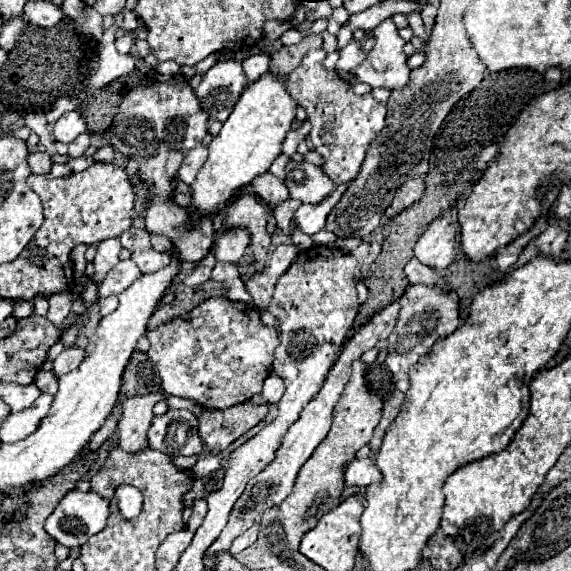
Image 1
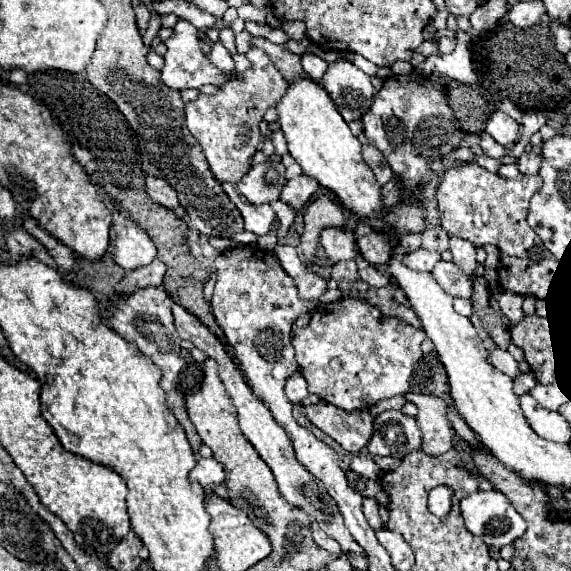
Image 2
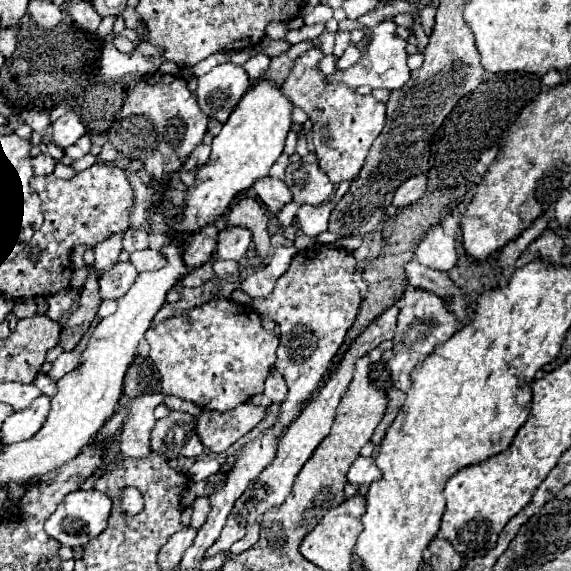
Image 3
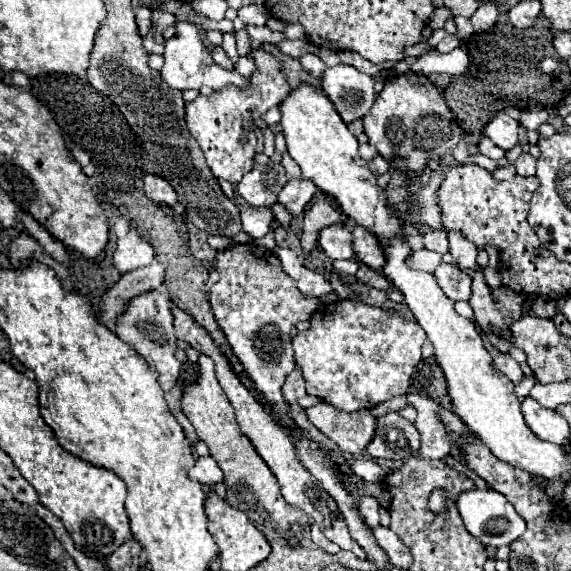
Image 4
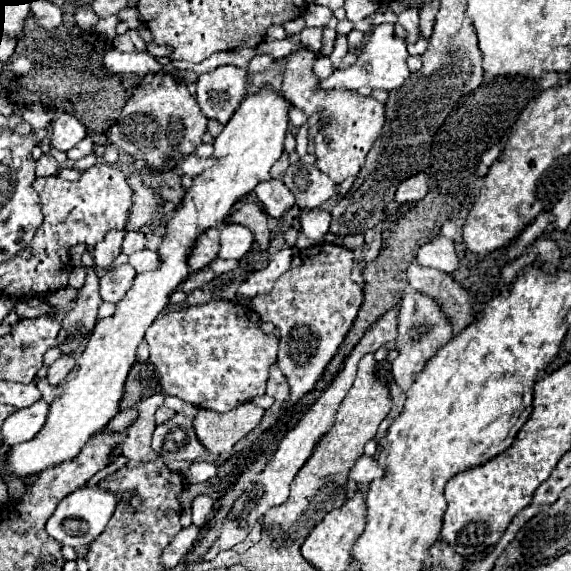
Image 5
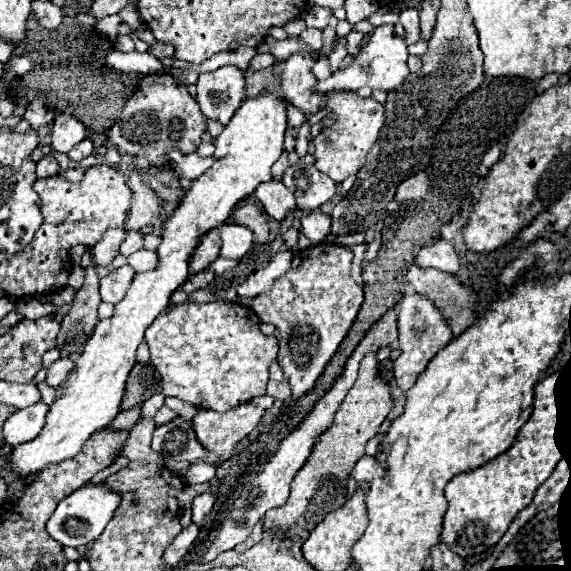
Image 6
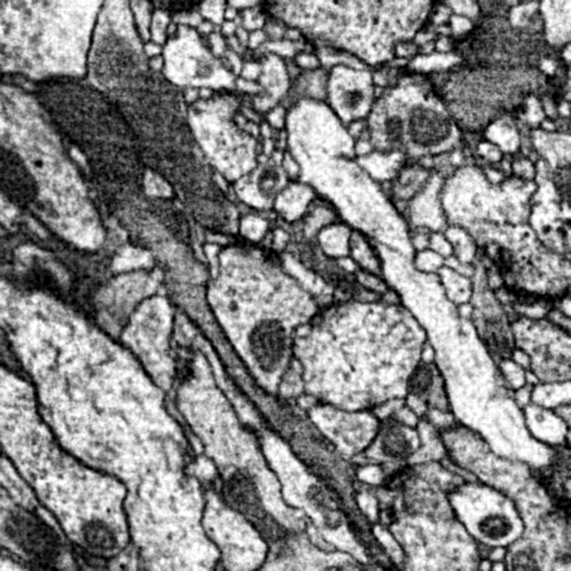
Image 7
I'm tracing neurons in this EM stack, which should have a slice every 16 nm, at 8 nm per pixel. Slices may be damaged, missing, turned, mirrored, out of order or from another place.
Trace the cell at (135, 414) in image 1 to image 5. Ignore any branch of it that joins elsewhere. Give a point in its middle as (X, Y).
(137, 447)

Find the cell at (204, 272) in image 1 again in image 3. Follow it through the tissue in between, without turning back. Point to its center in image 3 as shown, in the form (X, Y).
(199, 276)

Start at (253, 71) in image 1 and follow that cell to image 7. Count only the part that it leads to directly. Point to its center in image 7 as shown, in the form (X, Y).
(305, 60)

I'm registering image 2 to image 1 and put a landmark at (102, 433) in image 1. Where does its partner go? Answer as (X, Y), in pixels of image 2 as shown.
(468, 433)

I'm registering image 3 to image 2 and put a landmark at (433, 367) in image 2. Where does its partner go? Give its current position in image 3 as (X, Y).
(137, 367)

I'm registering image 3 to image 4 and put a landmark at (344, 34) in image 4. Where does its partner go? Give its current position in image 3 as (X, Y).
(226, 34)

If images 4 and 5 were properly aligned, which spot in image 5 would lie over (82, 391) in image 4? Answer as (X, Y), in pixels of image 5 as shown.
(488, 391)

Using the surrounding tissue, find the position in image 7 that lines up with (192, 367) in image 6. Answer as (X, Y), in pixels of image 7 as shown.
(378, 367)

